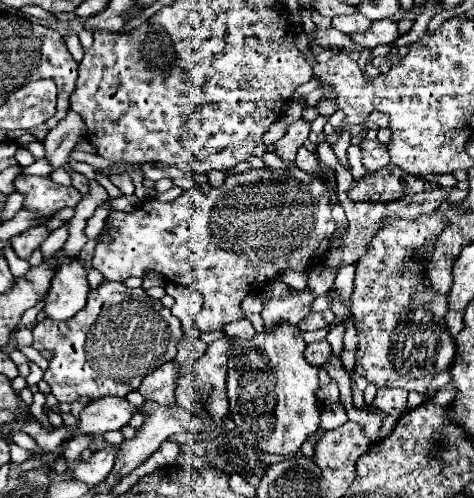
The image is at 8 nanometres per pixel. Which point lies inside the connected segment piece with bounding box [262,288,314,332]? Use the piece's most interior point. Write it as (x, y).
(291, 310)

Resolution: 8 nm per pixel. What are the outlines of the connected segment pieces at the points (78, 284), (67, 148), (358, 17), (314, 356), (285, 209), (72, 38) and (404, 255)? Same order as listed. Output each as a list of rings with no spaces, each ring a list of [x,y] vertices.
[[[80,258],[68,264],[60,264],[56,276],[52,278],[52,288],[46,296],[44,312],[54,320],[68,320],[80,312],[88,298],[88,270]]]
[[[70,110],[68,116],[64,120],[60,120],[58,126],[52,128],[48,132],[48,136],[44,138],[44,148],[46,148],[44,158],[48,160],[48,164],[53,169],[64,166],[69,161],[74,147],[87,136],[86,124],[82,122],[80,116],[76,116],[76,112]]]
[[[359,12],[350,15],[338,15],[332,18],[332,26],[344,32],[344,34],[353,34],[357,32],[364,32],[371,26],[371,21]]]
[[[326,340],[322,342],[312,342],[306,346],[306,360],[308,364],[312,366],[318,366],[318,368],[324,368],[324,364],[330,360],[330,344]]]
[[[292,166],[288,170],[282,170],[282,168],[260,168],[260,170],[246,170],[242,174],[230,174],[222,186],[218,188],[212,188],[208,194],[200,192],[200,190],[188,190],[188,192],[182,192],[182,196],[178,196],[176,200],[172,202],[160,202],[156,198],[150,198],[146,200],[140,208],[132,210],[132,212],[118,212],[118,210],[112,210],[110,216],[106,218],[104,222],[104,232],[108,236],[108,240],[102,240],[98,238],[98,244],[96,244],[96,250],[94,250],[94,258],[92,258],[92,266],[96,270],[100,270],[104,274],[106,280],[126,280],[130,276],[138,276],[138,278],[144,278],[148,272],[158,272],[162,274],[168,282],[174,282],[174,284],[184,284],[184,286],[190,286],[190,288],[196,288],[202,296],[204,296],[204,306],[200,310],[200,314],[196,316],[196,328],[200,332],[206,332],[206,330],[222,330],[224,324],[228,322],[234,322],[234,320],[240,320],[242,312],[240,312],[240,304],[246,296],[252,296],[252,294],[258,294],[268,282],[272,282],[274,278],[278,278],[282,272],[286,270],[298,270],[298,272],[306,272],[310,270],[312,266],[320,264],[322,262],[322,256],[330,250],[330,240],[332,240],[332,234],[336,230],[336,222],[330,214],[330,198],[328,198],[328,192],[326,192],[326,186],[324,182],[314,176],[314,174],[308,174],[308,172],[302,172],[300,168]]]
[[[76,32],[66,34],[66,36],[64,36],[64,40],[66,40],[66,46],[68,46],[68,50],[70,50],[72,58],[74,58],[76,62],[80,62],[80,60],[82,60],[82,56],[84,56],[84,48],[82,48],[82,44],[80,44],[80,40],[78,40]]]
[[[434,212],[418,220],[388,218],[384,222],[386,226],[374,236],[368,252],[356,262],[352,316],[360,348],[354,368],[376,388],[390,386],[426,394],[430,380],[448,368],[456,354],[456,344],[444,324],[448,298],[432,290],[420,264],[420,258],[432,252],[446,218]]]

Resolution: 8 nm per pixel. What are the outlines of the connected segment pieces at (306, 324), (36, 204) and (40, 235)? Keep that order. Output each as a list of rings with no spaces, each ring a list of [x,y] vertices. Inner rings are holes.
[[[324,310],[324,312],[310,312],[300,324],[298,324],[298,328],[302,330],[302,332],[306,332],[306,330],[318,330],[318,328],[324,328],[324,326],[328,326],[328,324],[332,324],[334,322],[334,312],[332,310]]]
[[[18,176],[14,186],[24,194],[24,206],[40,216],[50,216],[64,206],[76,206],[82,198],[76,188],[66,188],[40,176]]]
[[[40,224],[40,228],[32,228],[28,232],[22,232],[20,236],[12,238],[12,248],[18,254],[18,258],[28,260],[32,256],[32,252],[36,248],[40,248],[40,244],[50,236],[50,230],[46,228],[46,224]]]

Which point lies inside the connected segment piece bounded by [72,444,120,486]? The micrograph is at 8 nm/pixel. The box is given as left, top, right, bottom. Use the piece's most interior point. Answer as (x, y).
(96, 469)

